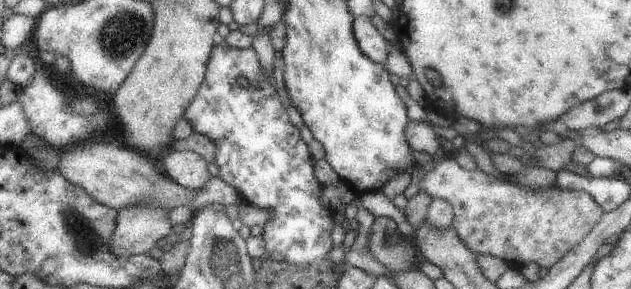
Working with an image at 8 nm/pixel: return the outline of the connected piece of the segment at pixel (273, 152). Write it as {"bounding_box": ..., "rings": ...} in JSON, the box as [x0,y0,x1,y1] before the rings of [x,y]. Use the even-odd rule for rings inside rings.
{"bounding_box":[182,40,332,267],"rings":[[[216,40],[206,62],[204,79],[182,117],[195,133],[206,136],[215,145],[216,176],[233,186],[243,202],[272,212],[272,219],[262,226],[265,246],[261,258],[302,267],[327,256],[332,247],[332,212],[321,206],[323,186],[313,174],[313,159],[299,129],[289,123],[273,80],[264,78],[256,52],[250,46],[236,49]],[[239,77],[247,80],[244,87],[236,83]]]}

